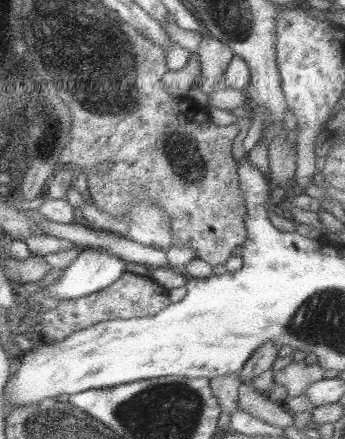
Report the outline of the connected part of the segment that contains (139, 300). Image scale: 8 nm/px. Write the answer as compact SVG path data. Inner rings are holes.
M124 271L120 278L98 292L70 300L56 300L54 308L43 310L39 324L39 340L43 343L58 342L62 338L78 333L98 322L105 322L113 318L128 319L153 315L168 303L167 290L163 286L155 283L148 276Z

